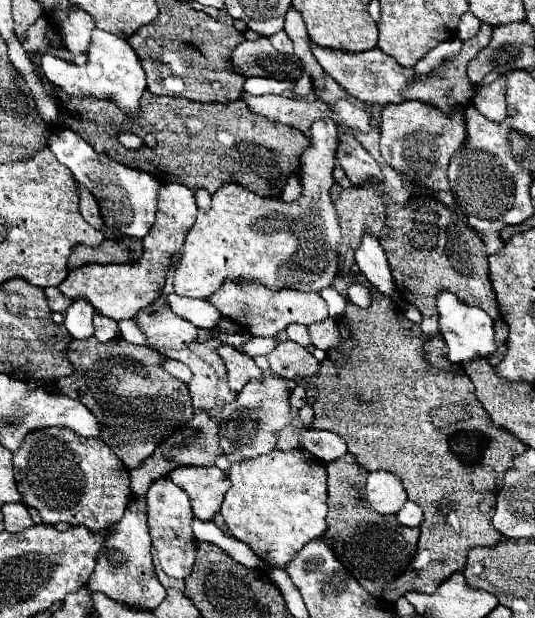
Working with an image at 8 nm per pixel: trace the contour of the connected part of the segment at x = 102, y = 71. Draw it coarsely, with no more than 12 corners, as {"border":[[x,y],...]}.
{"border":[[93,29],[87,63],[47,52],[41,68],[73,97],[139,109],[145,71],[125,39]]}

